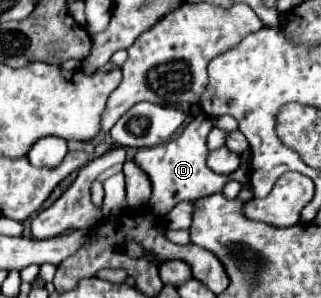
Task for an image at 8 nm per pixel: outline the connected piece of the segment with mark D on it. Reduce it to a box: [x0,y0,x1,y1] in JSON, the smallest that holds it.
[135,115,249,219]

